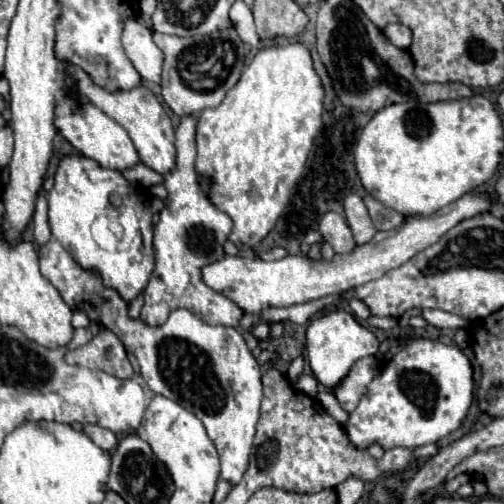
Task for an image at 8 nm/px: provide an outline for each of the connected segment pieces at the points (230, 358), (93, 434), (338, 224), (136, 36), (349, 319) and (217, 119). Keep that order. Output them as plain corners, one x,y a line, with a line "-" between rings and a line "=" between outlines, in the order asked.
54,238
40,248
38,256
42,276
52,282
72,310
86,312
96,324
100,324
102,308
102,326
112,330
126,350
138,358
146,386
156,394
174,398
180,406
202,420
220,456
220,476
236,486
248,468
262,402
261,369
242,334
236,328
208,326
184,308
174,310
166,324
158,328
146,326
142,320
130,320
128,304
118,292
104,288
96,272
82,270
=
84,426
84,434
100,448
104,450
114,450
116,444
118,444
118,438
114,432
106,430
106,428
100,428
100,426
=
336,212
324,214
320,220
320,234
334,248
336,254
352,252
356,248
352,230
342,214
336,214
=
126,20
122,44
124,44
124,50
126,50
128,58
132,60
134,68
140,72
140,76
146,82
160,84
164,54
154,44
152,30
142,26
138,20
=
334,310
310,320
306,330
306,354
310,360
312,372
318,378
318,382
328,388
334,388
336,384
340,384
340,380
348,374
348,368
356,360
374,356
378,352
378,346
380,346
378,338
368,328
358,324
352,314
344,310
=
292,42
286,46
266,46
258,50
222,104
202,110
196,126
196,172
210,180
210,202
232,218
234,228
230,240
240,250
252,248
266,238
288,204
294,186
302,178
314,138
322,130
322,102
324,86
312,66
310,50
302,42

